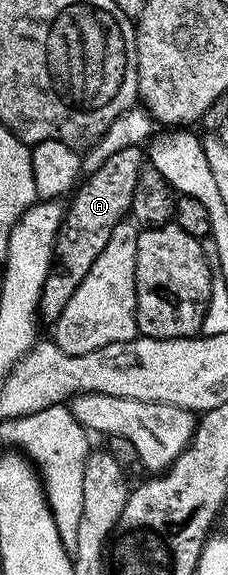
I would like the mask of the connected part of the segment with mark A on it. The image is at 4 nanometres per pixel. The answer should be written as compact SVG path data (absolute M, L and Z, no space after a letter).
M142 146L120 148L120 152L112 152L96 172L89 174L69 199L70 206L68 202L62 215L62 227L54 241L54 260L40 292L38 312L43 323L54 324L57 321L76 288L91 271L92 264L99 259L100 252L107 247L115 227L128 218L136 176L143 165Z

